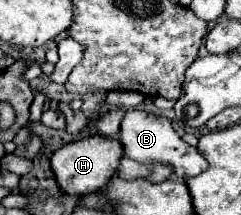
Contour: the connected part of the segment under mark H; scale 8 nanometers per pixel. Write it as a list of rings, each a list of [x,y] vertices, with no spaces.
[[[89,136],[89,138],[77,140],[59,148],[51,156],[51,170],[63,194],[85,196],[91,192],[99,192],[101,186],[109,182],[109,178],[117,172],[121,156],[123,156],[123,150],[117,140],[109,140],[103,136]]]

